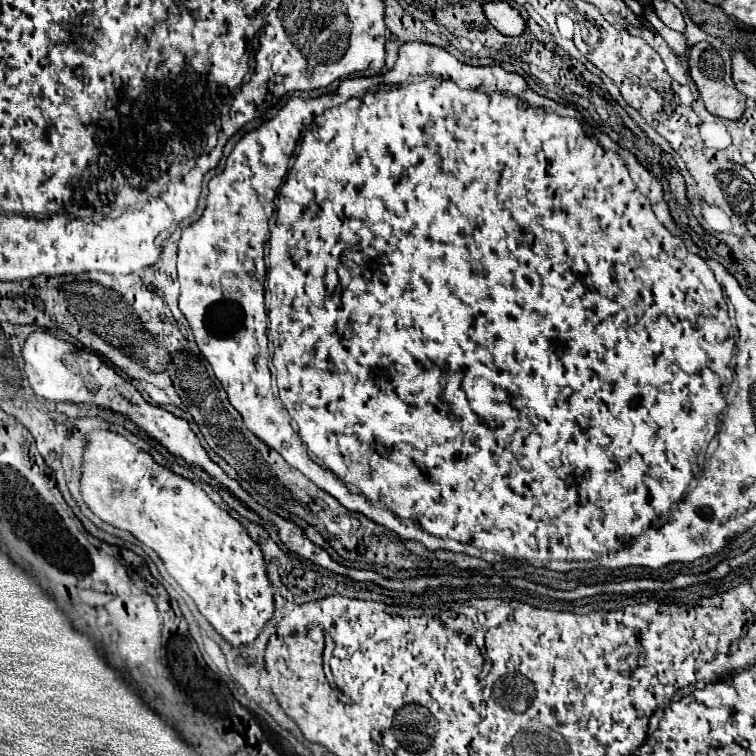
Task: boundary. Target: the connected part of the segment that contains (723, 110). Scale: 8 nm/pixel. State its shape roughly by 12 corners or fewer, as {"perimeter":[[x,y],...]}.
{"perimeter":[[707,41],[689,51],[689,75],[711,115],[739,119],[745,95],[731,55]]}

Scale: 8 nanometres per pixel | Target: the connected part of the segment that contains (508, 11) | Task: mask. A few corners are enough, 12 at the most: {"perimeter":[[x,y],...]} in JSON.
{"perimeter":[[507,1],[483,3],[485,17],[503,35],[519,35],[525,21]]}

